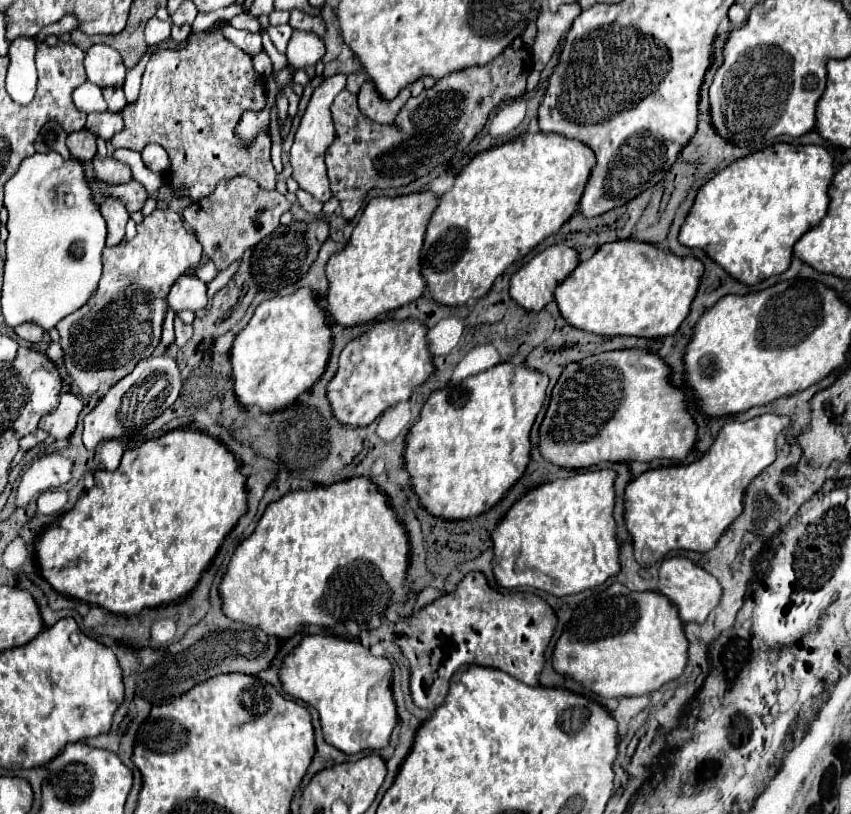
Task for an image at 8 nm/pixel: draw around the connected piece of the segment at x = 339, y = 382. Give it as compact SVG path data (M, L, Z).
M384 319L344 347L338 373L328 385L332 411L342 425L370 425L386 409L400 401L408 401L410 395L436 373L426 333L426 325L416 319Z

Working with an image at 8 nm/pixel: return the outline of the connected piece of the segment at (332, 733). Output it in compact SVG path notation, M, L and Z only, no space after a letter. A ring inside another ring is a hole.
M308 635L284 659L280 679L288 695L302 699L320 713L326 741L346 755L356 755L368 749L384 749L390 741L392 729L398 725L398 711L392 695L392 665L386 657L372 657L360 643L336 635Z

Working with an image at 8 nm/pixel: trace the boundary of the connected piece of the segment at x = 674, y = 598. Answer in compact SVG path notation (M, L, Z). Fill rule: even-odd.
M672 557L672 559L662 561L658 591L666 595L678 607L680 619L684 623L688 621L704 623L704 619L718 607L718 601L722 599L722 585L718 583L718 579L686 557Z

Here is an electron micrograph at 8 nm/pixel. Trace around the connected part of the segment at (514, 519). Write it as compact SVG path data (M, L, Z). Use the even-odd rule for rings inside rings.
M610 469L576 473L570 479L558 479L544 483L528 491L520 501L512 505L500 525L492 531L494 541L494 577L498 585L510 587L534 587L556 597L576 595L584 589L594 589L606 579L620 573L620 545L616 539L614 521L614 479L616 473Z

